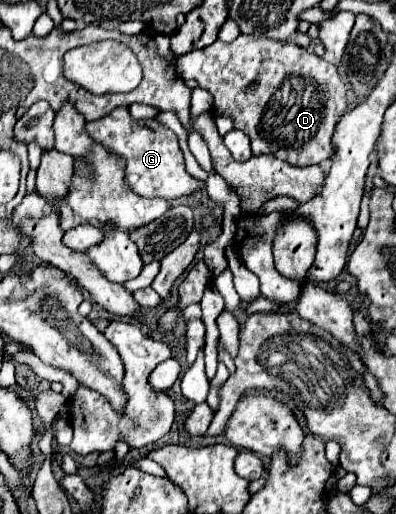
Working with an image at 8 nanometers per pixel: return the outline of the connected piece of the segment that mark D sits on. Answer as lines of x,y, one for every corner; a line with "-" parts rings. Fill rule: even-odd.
240,35
232,43
216,41
204,49
196,49
178,57
176,71
180,73
180,77
196,79
202,89
214,95
214,117
232,117
234,129
240,129
250,137
252,155
274,155
276,159
282,159
296,167
322,163
334,155
332,137
334,127
338,125
346,109
346,87
338,75
336,65
324,61
316,53
296,43
278,43
272,39
-
254,79
258,79
260,85
256,91
248,91

